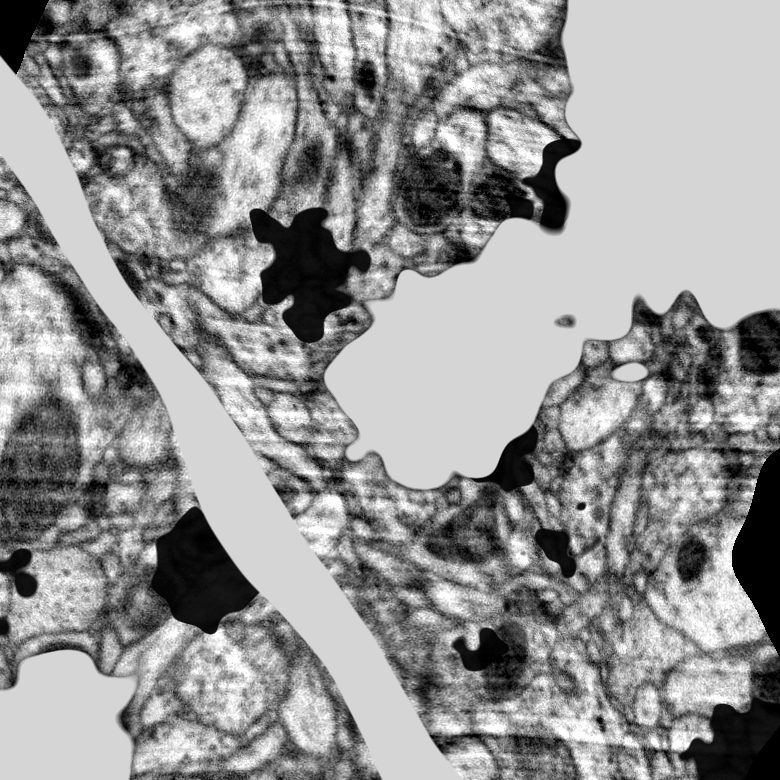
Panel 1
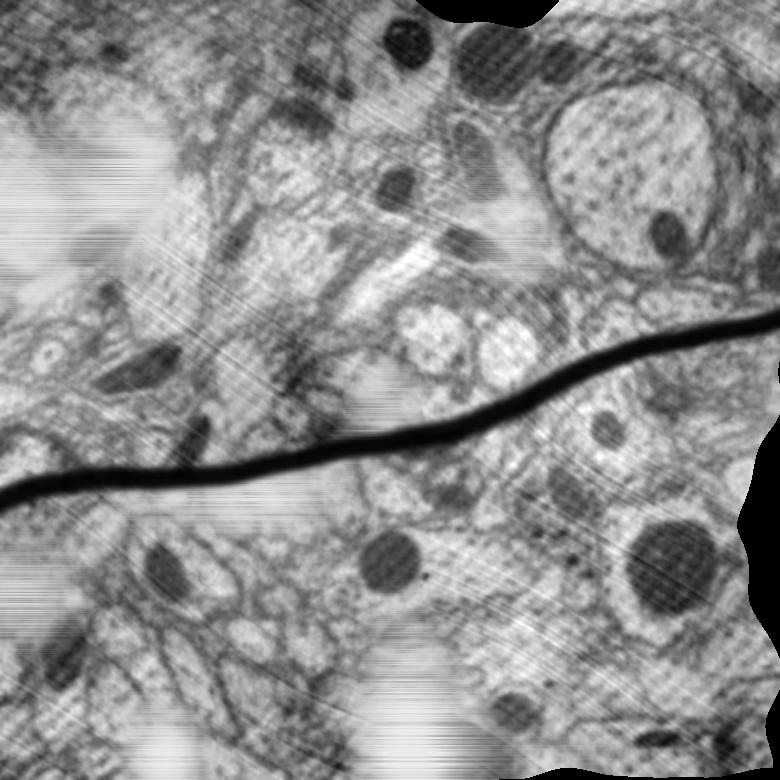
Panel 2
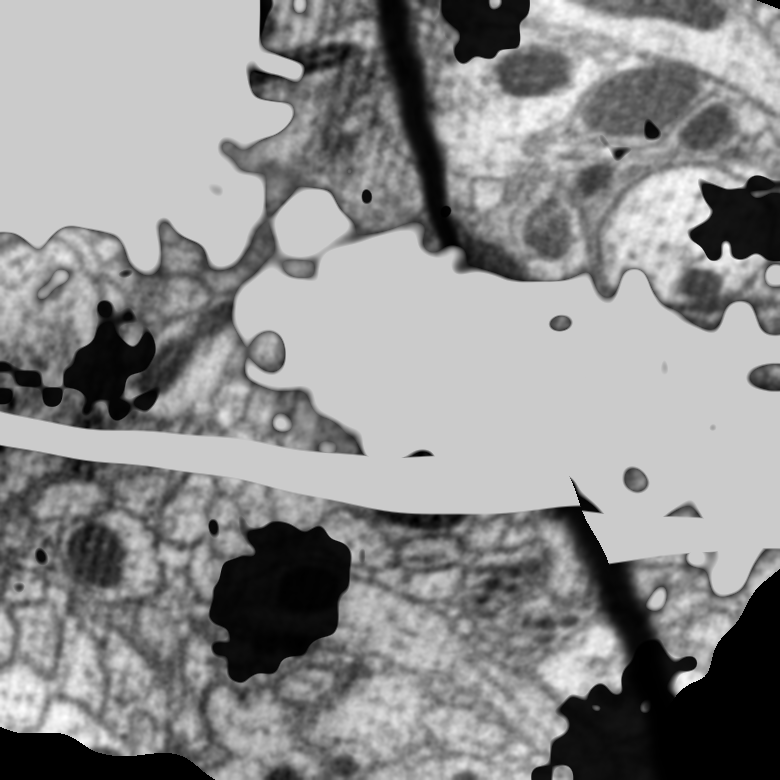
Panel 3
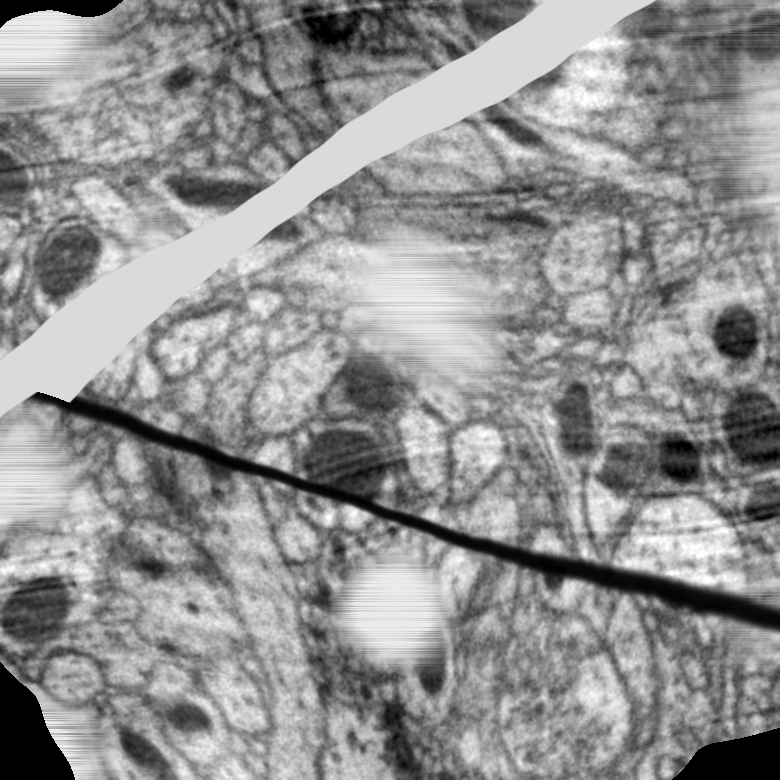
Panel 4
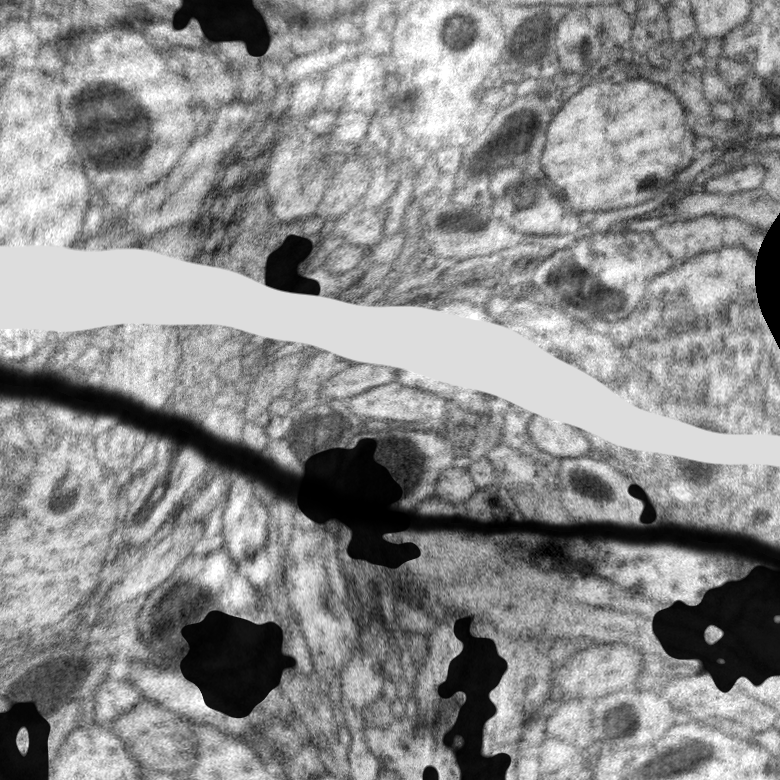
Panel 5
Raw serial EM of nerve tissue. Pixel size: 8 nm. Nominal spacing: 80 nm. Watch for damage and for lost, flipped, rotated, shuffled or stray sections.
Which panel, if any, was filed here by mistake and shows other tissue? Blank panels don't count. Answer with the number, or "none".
1

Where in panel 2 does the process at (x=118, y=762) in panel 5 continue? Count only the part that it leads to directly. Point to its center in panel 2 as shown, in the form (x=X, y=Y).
(x=117, y=712)

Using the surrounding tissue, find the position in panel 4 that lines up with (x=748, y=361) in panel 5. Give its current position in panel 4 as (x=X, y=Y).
(x=547, y=765)

